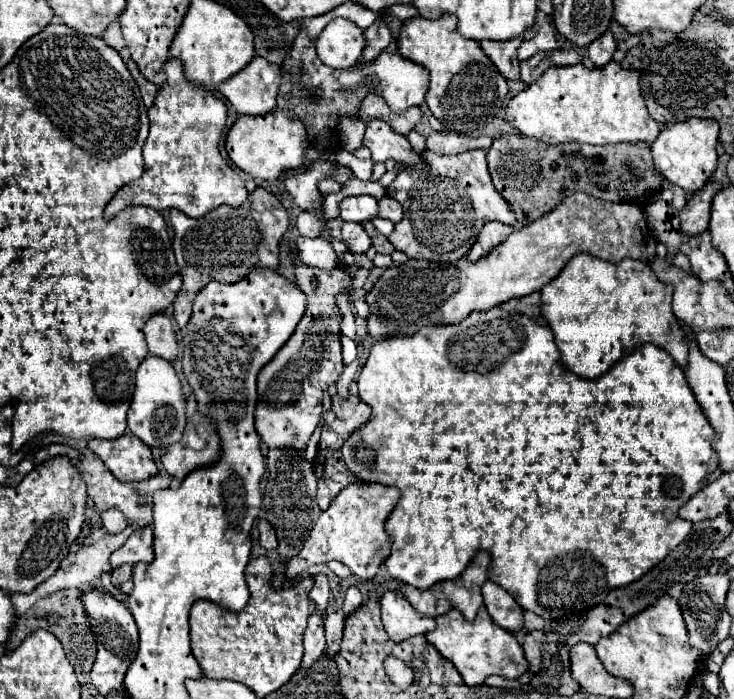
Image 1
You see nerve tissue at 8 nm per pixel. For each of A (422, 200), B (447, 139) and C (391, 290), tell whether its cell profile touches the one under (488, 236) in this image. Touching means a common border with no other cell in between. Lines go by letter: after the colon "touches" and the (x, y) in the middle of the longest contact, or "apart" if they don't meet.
A: touches (483, 227)
B: apart
C: touches (492, 250)

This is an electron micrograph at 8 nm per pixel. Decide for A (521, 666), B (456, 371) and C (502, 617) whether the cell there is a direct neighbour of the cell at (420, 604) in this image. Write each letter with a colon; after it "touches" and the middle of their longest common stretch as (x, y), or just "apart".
A: touches (461, 613)
B: touches (457, 575)
C: touches (481, 592)

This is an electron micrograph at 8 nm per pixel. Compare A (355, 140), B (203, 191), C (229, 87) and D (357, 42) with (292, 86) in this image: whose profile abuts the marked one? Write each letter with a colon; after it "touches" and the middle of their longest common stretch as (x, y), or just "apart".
A: touches (338, 127)
B: apart
C: touches (279, 86)
D: touches (327, 64)

